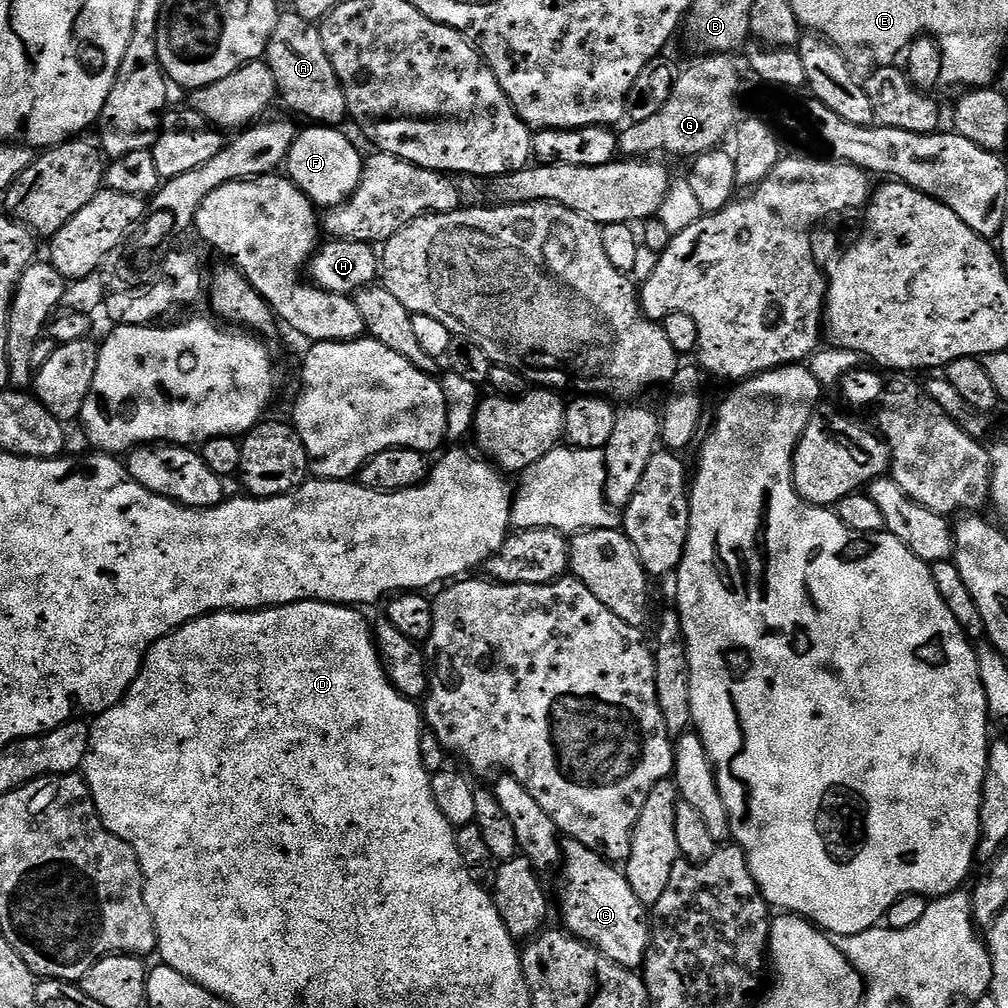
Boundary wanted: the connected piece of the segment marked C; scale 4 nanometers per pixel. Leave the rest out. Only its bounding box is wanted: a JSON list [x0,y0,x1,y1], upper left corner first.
[560,839,652,969]

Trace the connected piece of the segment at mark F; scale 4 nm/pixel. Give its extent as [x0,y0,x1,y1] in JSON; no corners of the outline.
[286,126,365,210]

